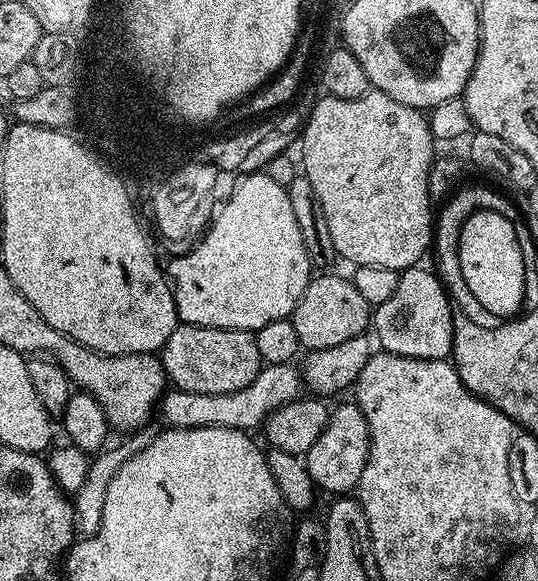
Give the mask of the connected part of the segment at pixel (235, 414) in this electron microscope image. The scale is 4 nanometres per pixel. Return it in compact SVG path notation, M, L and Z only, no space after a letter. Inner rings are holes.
M292 364L264 365L253 383L231 393L189 393L170 389L159 405L164 425L177 427L231 427L244 432L258 429L276 408L297 398L302 391L302 375Z

